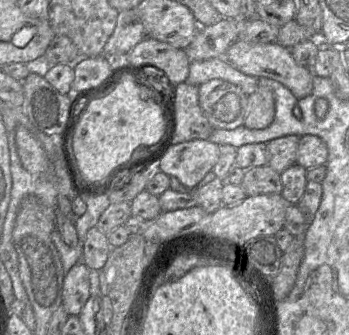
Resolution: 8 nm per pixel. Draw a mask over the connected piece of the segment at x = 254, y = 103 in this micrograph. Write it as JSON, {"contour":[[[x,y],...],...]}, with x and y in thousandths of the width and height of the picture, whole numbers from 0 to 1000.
{"contour":[[[742,257],[711,287],[696,373],[711,385],[756,385],[779,367],[785,343],[788,304],[777,266]]]}

